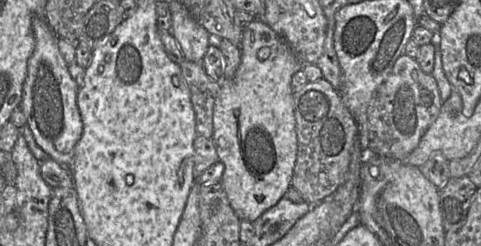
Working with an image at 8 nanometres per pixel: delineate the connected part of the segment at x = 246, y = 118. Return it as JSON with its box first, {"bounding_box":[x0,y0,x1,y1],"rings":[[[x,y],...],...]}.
{"bounding_box":[212,19,303,222],"rings":[[[260,19],[243,29],[240,51],[241,62],[235,75],[221,81],[213,109],[212,140],[225,167],[221,183],[230,206],[240,220],[254,222],[277,204],[291,186],[298,149],[291,79],[303,66],[288,43]]]}

